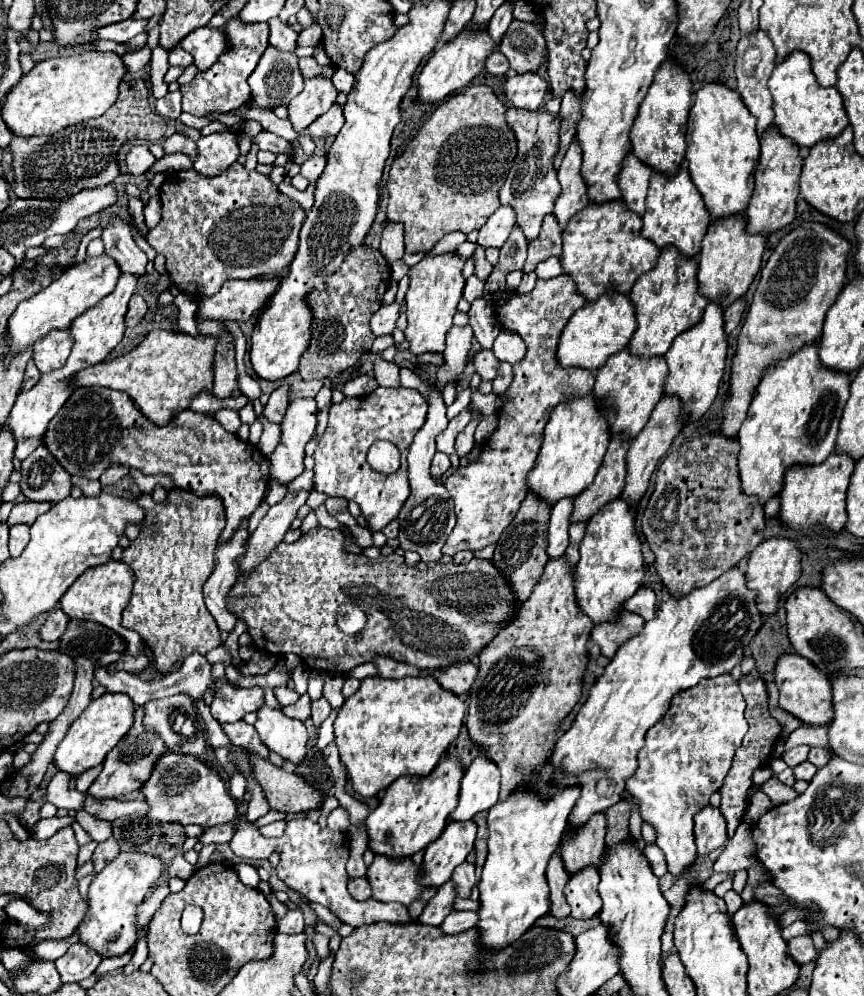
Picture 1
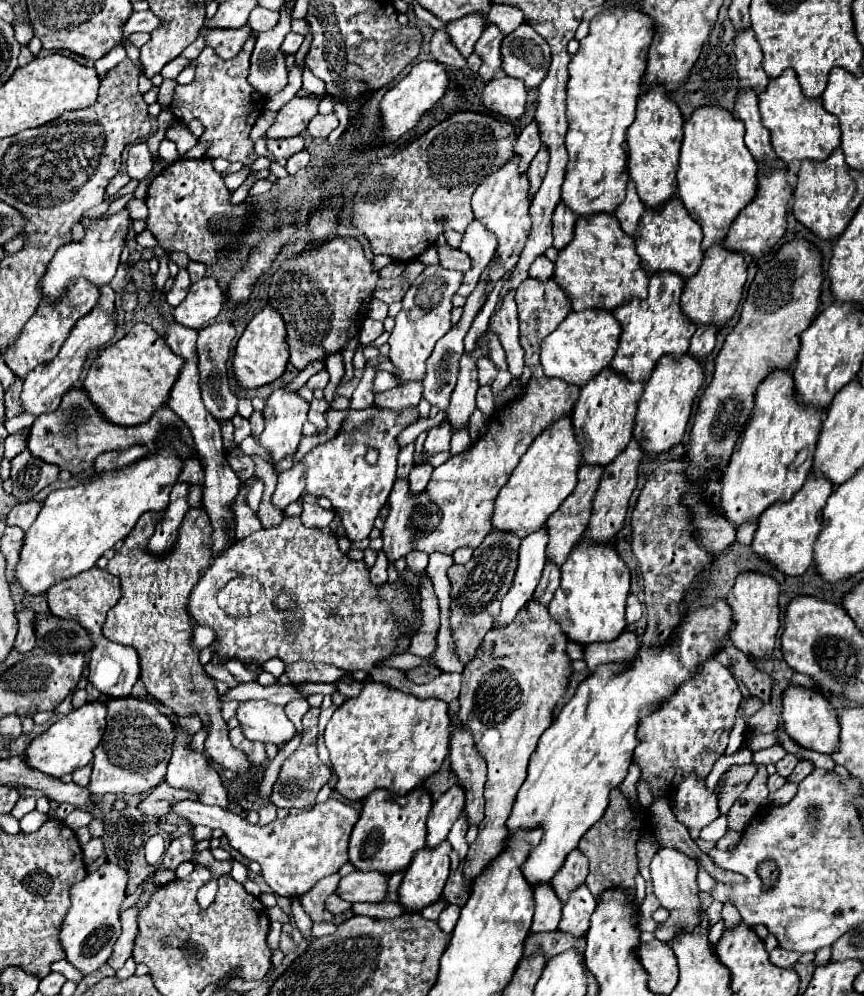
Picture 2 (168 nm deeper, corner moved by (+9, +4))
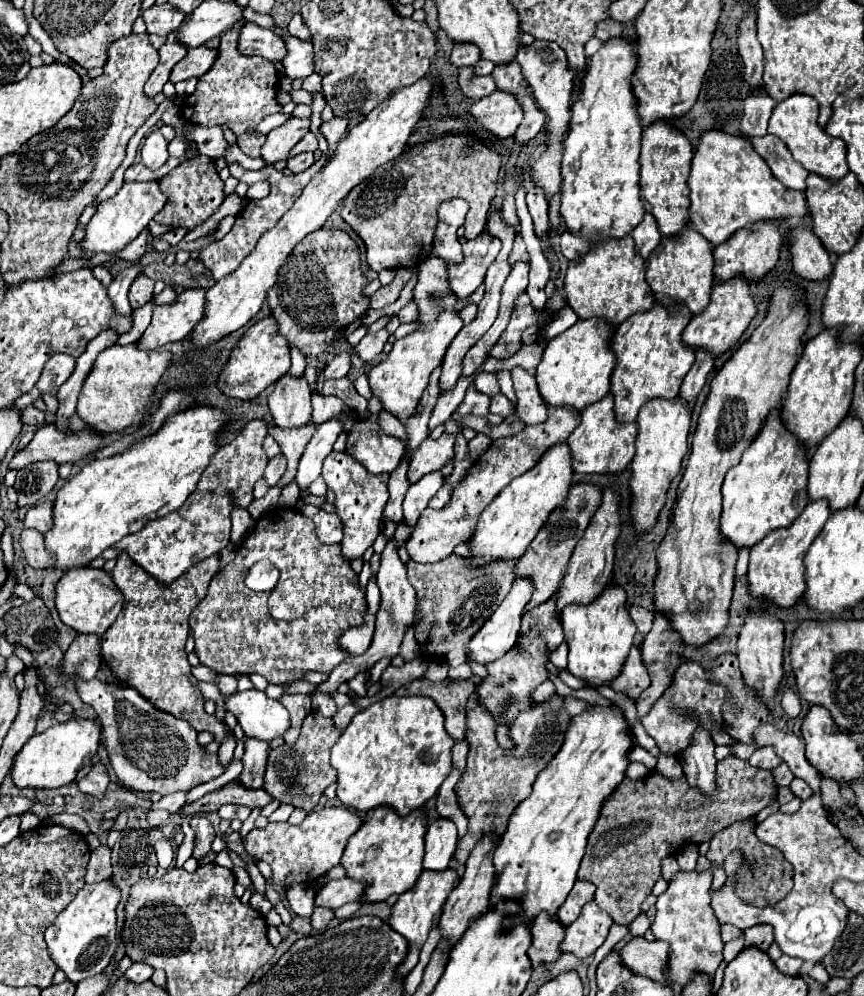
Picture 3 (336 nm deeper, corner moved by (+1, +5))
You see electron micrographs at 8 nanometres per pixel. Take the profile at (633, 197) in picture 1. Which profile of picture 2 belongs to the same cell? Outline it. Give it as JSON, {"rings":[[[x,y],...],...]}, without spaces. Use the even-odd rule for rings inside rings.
{"rings":[[[629,182],[627,186],[627,198],[625,202],[617,208],[615,212],[615,218],[619,220],[623,232],[627,232],[629,236],[635,236],[635,224],[639,222],[639,216],[643,214],[643,202],[639,200],[637,192],[635,192],[635,184]]]}

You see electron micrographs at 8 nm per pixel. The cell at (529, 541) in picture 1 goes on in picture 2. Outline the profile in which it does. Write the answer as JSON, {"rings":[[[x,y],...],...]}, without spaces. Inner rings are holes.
{"rings":[[[491,532],[475,548],[473,558],[467,564],[453,564],[447,570],[447,576],[451,582],[449,628],[455,642],[455,654],[463,664],[473,660],[477,646],[481,644],[483,636],[489,632],[495,616],[499,614],[501,600],[507,594],[507,588],[511,588],[511,580],[515,576],[519,544],[521,544],[521,538],[517,536],[505,534],[505,532]]]}

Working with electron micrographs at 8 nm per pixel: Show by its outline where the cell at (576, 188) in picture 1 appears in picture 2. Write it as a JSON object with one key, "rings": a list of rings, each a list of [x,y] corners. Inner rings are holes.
{"rings":[[[559,202],[553,216],[553,248],[561,250],[571,242],[575,222],[577,222],[577,216],[573,216],[571,210],[563,202]]]}

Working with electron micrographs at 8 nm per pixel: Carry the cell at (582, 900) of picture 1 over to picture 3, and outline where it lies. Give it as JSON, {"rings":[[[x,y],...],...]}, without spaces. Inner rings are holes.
{"rings":[[[589,901],[581,915],[567,927],[561,951],[571,951],[577,957],[589,957],[607,939],[613,919],[603,913],[595,901]]]}

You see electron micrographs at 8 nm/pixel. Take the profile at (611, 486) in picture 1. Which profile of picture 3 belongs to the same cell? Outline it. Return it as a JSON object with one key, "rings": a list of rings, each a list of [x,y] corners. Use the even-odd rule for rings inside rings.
{"rings":[[[593,483],[573,485],[563,507],[557,507],[557,511],[551,513],[551,519],[543,525],[543,531],[539,531],[539,535],[533,539],[531,547],[527,549],[527,555],[519,559],[515,567],[517,577],[529,577],[535,583],[533,597],[525,607],[525,611],[529,611],[529,607],[533,605],[547,601],[559,589],[559,583],[563,581],[563,575],[567,573],[567,567],[571,561],[571,551],[575,549],[575,543],[583,537],[583,531],[587,529],[587,523],[591,521],[599,503],[601,503],[601,489],[597,485]]]}

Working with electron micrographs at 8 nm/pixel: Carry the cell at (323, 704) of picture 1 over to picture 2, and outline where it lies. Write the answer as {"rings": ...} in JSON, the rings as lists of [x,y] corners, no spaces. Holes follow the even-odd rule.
{"rings":[[[309,708],[309,712],[303,716],[303,732],[301,732],[301,744],[299,748],[283,762],[281,770],[279,770],[279,778],[273,786],[273,794],[271,794],[271,802],[277,808],[305,808],[315,804],[315,796],[317,792],[327,784],[329,776],[331,776],[331,768],[319,760],[317,756],[317,718],[319,718],[319,708]]]}

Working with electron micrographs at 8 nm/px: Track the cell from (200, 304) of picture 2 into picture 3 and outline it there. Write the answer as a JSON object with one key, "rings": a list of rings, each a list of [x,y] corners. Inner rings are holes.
{"rings":[[[205,287],[185,289],[175,303],[157,305],[153,311],[153,319],[139,339],[139,347],[157,349],[171,341],[179,341],[187,337],[193,327],[205,317]]]}

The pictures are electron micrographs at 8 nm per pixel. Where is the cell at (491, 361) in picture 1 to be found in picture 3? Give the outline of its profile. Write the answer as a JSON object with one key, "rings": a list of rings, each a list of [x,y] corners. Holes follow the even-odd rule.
{"rings":[[[479,373],[479,375],[475,377],[473,385],[475,385],[479,391],[487,393],[489,397],[499,393],[499,383],[497,383],[497,377],[495,377],[493,373]]]}

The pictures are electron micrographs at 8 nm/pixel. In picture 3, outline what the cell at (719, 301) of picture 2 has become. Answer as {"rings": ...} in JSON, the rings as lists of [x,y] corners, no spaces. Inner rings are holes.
{"rings":[[[737,275],[729,281],[715,281],[715,285],[711,289],[709,305],[699,315],[691,317],[689,325],[683,331],[683,343],[691,345],[695,349],[705,347],[709,353],[713,353],[717,357],[741,339],[741,335],[745,333],[745,329],[749,327],[753,317],[755,317],[755,303],[753,303],[749,283],[743,275]]]}

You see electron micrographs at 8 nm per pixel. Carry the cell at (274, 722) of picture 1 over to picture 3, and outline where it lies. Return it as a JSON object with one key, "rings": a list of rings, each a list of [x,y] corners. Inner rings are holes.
{"rings":[[[237,691],[225,699],[225,707],[237,717],[247,737],[271,741],[289,731],[289,713],[279,699],[269,699],[263,691]]]}

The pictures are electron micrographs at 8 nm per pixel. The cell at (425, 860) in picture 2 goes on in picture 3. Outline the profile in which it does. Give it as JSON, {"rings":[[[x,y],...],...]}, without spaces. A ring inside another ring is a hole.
{"rings":[[[445,869],[445,871],[423,871],[421,877],[417,879],[417,883],[399,895],[399,901],[393,905],[393,911],[391,911],[391,927],[395,927],[395,931],[399,931],[407,941],[409,941],[409,947],[411,951],[407,953],[407,959],[403,961],[403,975],[407,975],[415,965],[417,965],[417,959],[419,959],[419,951],[429,935],[429,931],[439,923],[441,919],[441,911],[443,911],[443,905],[449,897],[449,893],[455,889],[459,877],[453,869]]]}

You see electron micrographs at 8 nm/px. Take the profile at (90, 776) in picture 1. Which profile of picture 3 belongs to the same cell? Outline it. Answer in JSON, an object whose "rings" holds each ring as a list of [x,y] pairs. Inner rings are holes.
{"rings":[[[99,761],[91,767],[91,771],[77,783],[77,787],[87,793],[87,795],[95,795],[95,797],[103,797],[105,789],[109,785],[109,773],[105,769],[105,765]]]}

